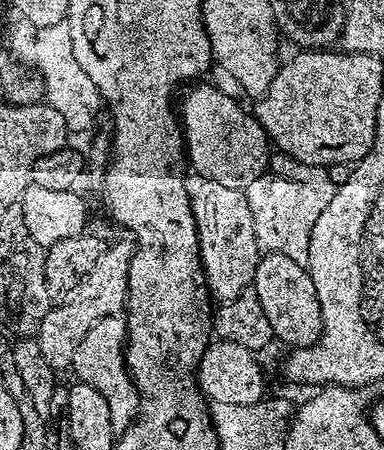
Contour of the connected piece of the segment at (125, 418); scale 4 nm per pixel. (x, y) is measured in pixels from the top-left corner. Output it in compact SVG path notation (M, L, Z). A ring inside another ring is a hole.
M122 315L106 316L96 320L95 325L81 338L81 346L73 354L70 371L76 372L78 383L93 386L100 391L109 405L109 416L113 418L116 433L122 434L141 412L141 397L138 388L127 372L125 345L127 343L127 321Z

